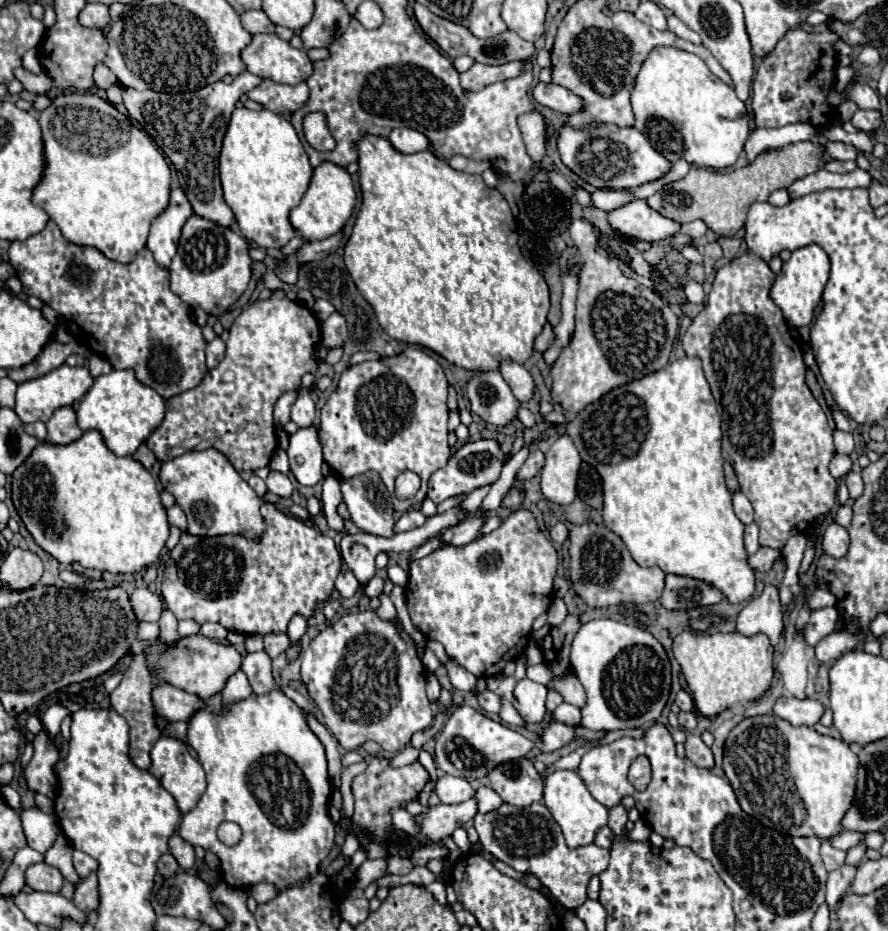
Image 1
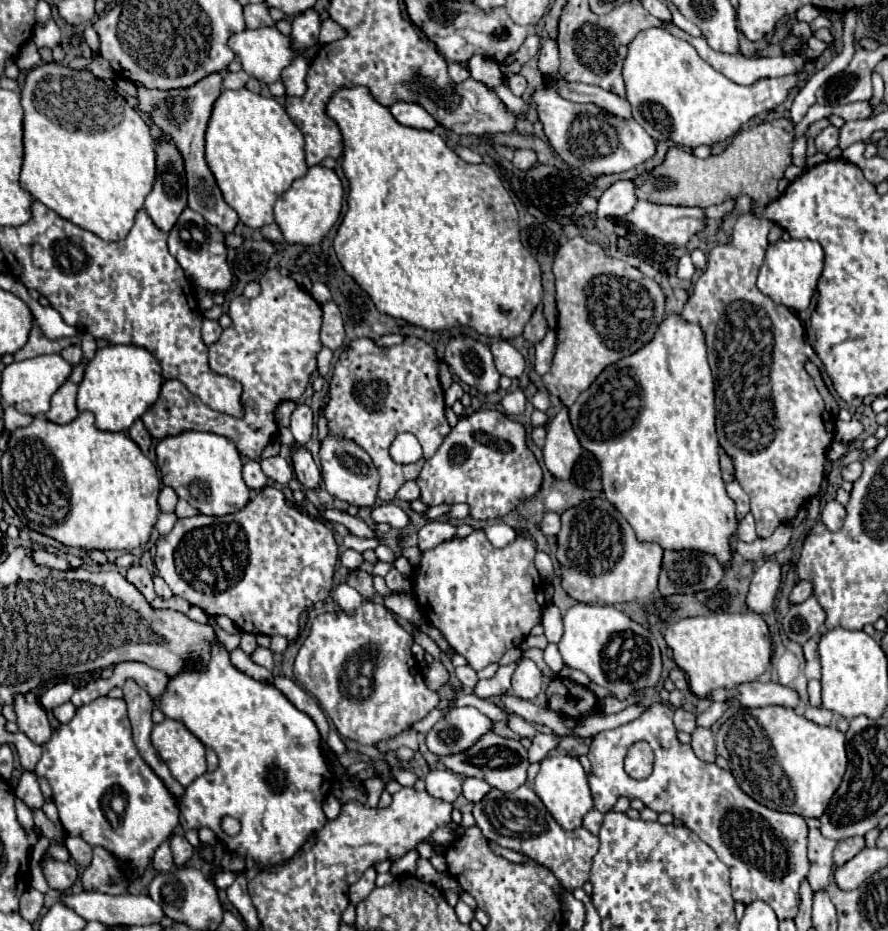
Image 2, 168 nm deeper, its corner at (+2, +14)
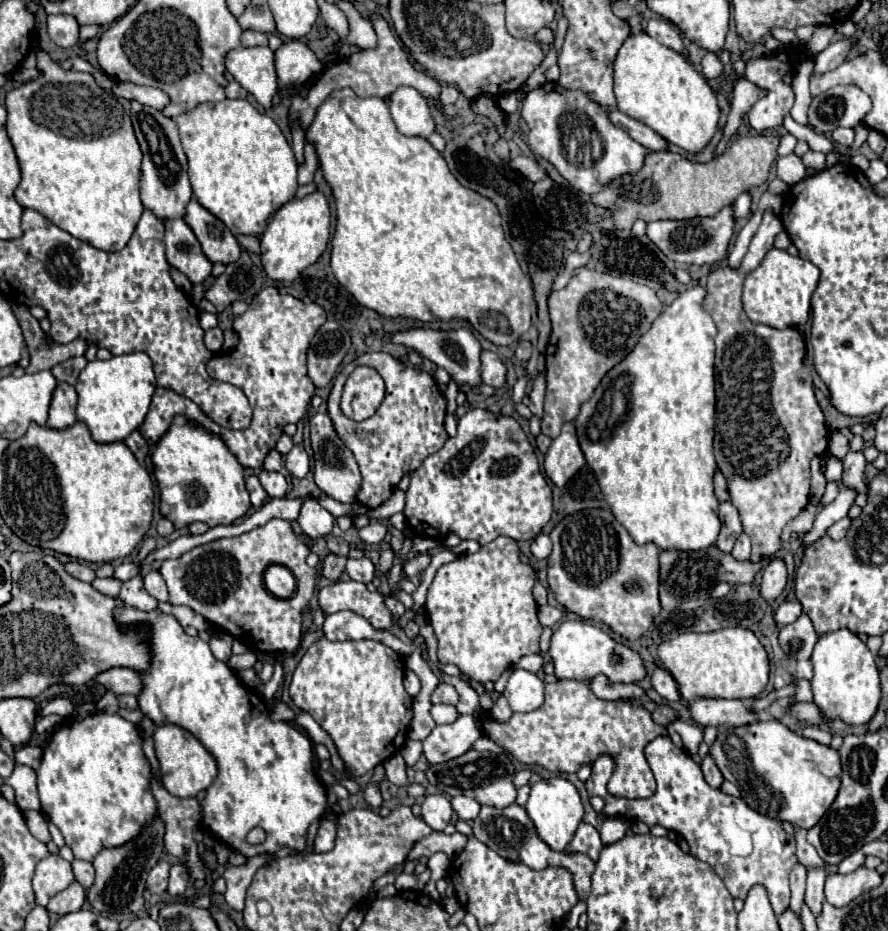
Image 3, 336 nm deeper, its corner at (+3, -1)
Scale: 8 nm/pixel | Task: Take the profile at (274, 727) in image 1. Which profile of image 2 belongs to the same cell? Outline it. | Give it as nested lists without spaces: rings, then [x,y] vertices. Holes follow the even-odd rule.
[[[222,645],[212,647],[212,659],[204,673],[186,669],[172,677],[166,693],[158,701],[158,709],[166,717],[184,723],[190,733],[194,733],[204,745],[212,747],[218,755],[218,767],[188,785],[184,797],[180,799],[180,825],[184,831],[208,827],[230,853],[242,859],[252,857],[256,863],[270,867],[290,859],[312,833],[312,829],[322,829],[326,825],[328,819],[322,813],[322,801],[326,793],[330,793],[332,775],[326,767],[320,749],[320,733],[314,721],[296,709],[290,699],[276,689],[276,685],[254,681],[252,677],[240,673],[230,663],[228,651]],[[224,815],[232,815],[242,823],[242,831],[236,837],[228,837],[220,829],[220,819]]]

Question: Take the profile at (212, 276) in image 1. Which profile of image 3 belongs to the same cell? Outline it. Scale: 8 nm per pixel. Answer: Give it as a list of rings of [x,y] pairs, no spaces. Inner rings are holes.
[[[183,218],[165,220],[165,256],[171,266],[181,270],[193,284],[203,282],[213,264],[203,256],[203,250]]]

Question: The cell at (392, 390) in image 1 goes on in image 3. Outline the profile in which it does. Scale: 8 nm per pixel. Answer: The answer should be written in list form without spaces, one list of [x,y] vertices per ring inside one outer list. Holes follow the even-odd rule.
[[[367,352],[353,362],[349,362],[339,376],[333,382],[329,400],[327,400],[327,414],[333,420],[333,426],[343,440],[343,444],[353,452],[359,470],[361,470],[361,488],[357,492],[357,502],[365,508],[377,508],[381,506],[397,488],[403,474],[413,472],[421,466],[421,462],[437,452],[445,440],[449,438],[443,420],[445,420],[445,398],[437,388],[437,382],[433,376],[429,376],[423,370],[413,370],[395,360],[391,354],[385,352]],[[357,366],[371,366],[375,368],[381,378],[385,378],[385,400],[379,406],[377,414],[367,418],[365,422],[353,422],[341,414],[339,400],[341,390],[347,380],[347,376]]]

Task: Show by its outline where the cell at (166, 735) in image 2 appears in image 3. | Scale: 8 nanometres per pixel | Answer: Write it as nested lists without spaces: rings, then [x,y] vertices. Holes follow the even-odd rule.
[[[161,724],[153,732],[155,752],[161,762],[163,786],[177,798],[193,798],[201,790],[207,790],[217,776],[217,762],[211,752],[185,728],[175,724]]]

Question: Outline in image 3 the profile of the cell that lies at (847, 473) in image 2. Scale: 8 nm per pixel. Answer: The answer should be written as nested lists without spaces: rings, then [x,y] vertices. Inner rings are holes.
[[[849,450],[845,460],[843,460],[843,482],[851,488],[855,488],[859,494],[867,490],[865,482],[863,482],[863,472],[865,472],[865,458],[863,452],[853,452]]]

